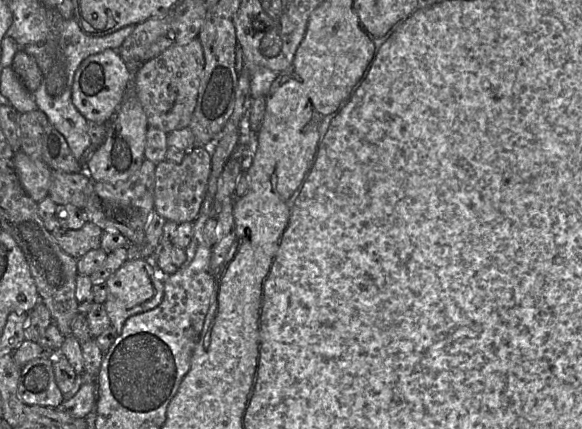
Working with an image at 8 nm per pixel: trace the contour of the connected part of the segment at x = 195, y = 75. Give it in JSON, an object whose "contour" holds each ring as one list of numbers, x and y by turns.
{"contour":[[198,38,184,45,171,46,144,62,132,76,135,92,145,112,148,126,166,134,189,126,195,110,205,58]]}

